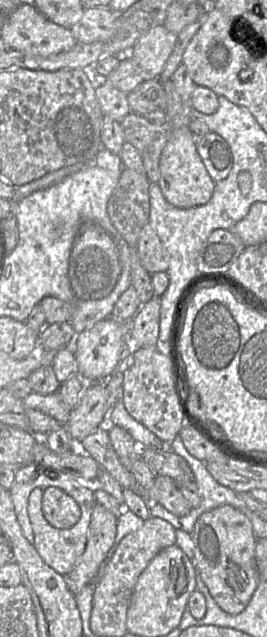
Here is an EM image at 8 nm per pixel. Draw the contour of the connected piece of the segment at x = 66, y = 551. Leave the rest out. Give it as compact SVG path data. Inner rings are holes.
M40 487L34 488L28 497L27 513L34 536L32 545L42 560L55 572L63 576L75 567L84 552L93 508L90 507L86 518L84 518L83 515L83 518L79 518L74 526L68 529L56 529L52 527L43 516L41 508L43 490L44 489Z

